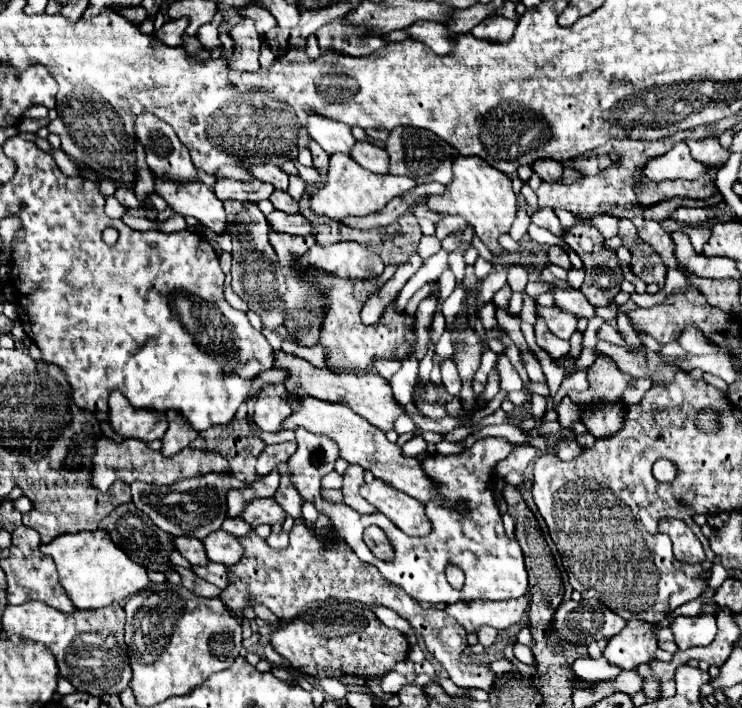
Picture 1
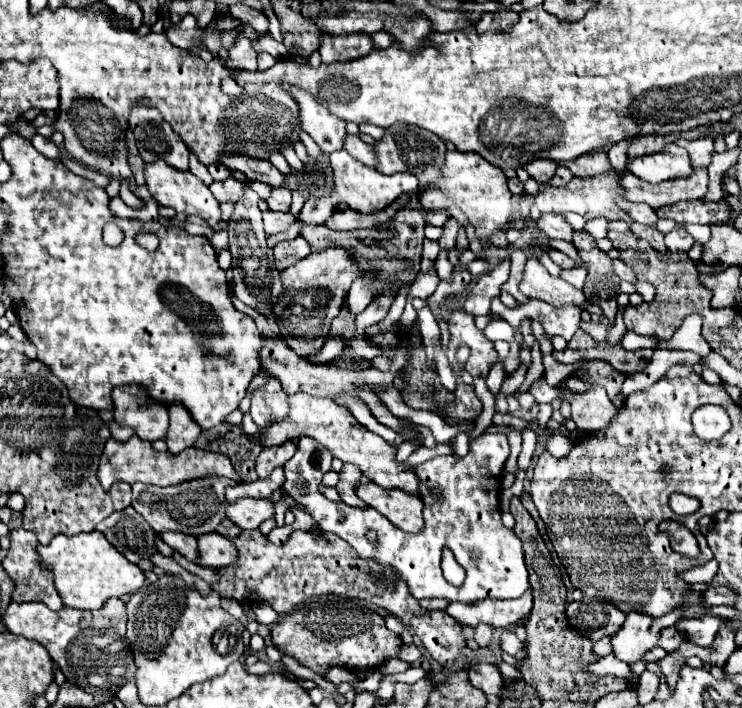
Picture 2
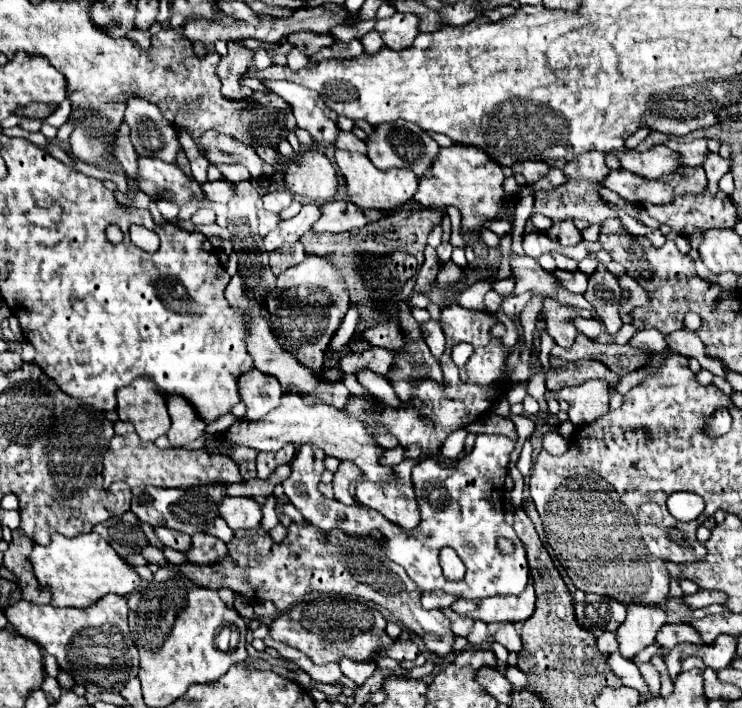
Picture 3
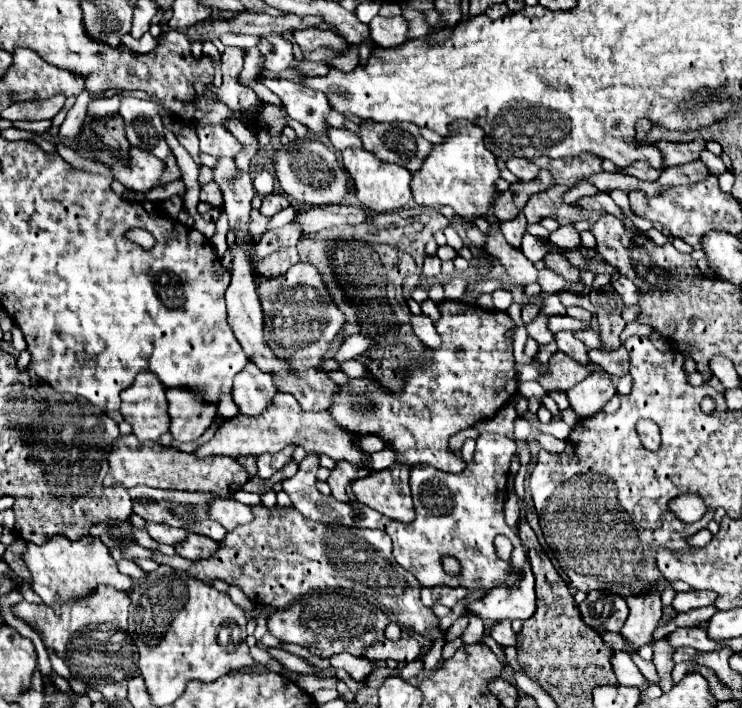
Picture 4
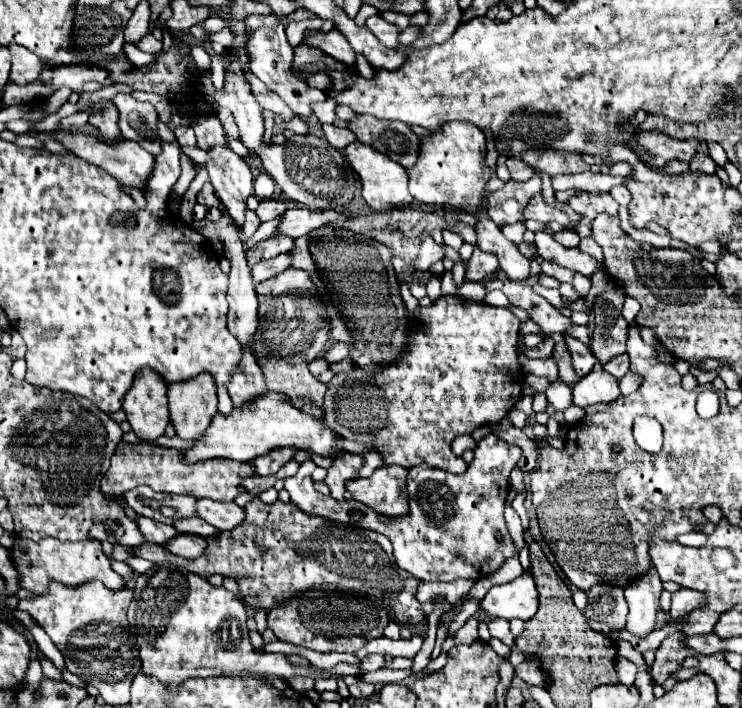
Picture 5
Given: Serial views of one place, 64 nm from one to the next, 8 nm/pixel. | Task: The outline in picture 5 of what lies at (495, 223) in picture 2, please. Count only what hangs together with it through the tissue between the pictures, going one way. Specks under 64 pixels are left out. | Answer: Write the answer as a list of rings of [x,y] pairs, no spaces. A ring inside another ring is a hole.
[[[448,122],[442,132],[424,140],[424,152],[420,160],[408,170],[410,194],[418,202],[435,206],[452,206],[464,212],[478,212],[486,200],[486,184],[492,178],[492,170],[486,164],[486,136],[470,122]]]

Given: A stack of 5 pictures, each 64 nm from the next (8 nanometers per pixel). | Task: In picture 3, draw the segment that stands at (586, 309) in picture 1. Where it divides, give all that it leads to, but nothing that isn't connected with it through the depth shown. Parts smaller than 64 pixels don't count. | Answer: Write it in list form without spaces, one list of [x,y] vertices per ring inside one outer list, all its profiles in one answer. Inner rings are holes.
[[[512,256],[512,274],[516,278],[516,288],[514,294],[522,292],[532,292],[534,296],[544,296],[544,298],[556,298],[562,290],[566,290],[548,270],[544,270],[538,260],[530,256]]]

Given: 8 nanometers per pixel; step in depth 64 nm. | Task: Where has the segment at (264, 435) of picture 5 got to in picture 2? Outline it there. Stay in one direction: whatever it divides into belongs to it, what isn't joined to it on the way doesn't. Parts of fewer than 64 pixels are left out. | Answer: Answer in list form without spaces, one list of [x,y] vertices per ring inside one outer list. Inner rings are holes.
[[[304,394],[290,396],[288,402],[290,414],[284,420],[272,424],[268,430],[264,430],[260,438],[254,438],[256,442],[264,446],[280,446],[288,440],[298,440],[300,436],[312,436],[342,462],[356,464],[372,482],[380,484],[382,488],[400,488],[404,492],[420,496],[418,492],[420,480],[414,468],[408,468],[406,462],[396,460],[396,446],[388,444],[384,438],[362,426],[346,406],[336,404],[332,398],[312,398]]]

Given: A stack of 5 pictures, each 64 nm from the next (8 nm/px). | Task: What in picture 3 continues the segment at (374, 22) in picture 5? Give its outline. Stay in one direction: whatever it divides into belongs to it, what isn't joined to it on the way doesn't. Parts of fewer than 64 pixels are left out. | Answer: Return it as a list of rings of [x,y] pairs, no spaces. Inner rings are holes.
[[[396,12],[390,18],[378,20],[374,26],[380,34],[386,46],[394,50],[410,48],[414,38],[420,34],[420,18],[416,14],[400,14]]]

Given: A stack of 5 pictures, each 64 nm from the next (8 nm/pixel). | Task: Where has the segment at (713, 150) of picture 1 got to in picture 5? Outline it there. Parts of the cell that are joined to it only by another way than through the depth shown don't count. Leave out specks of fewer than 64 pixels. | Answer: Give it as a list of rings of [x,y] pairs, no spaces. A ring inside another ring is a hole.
[[[638,130],[636,140],[652,156],[652,158],[642,156],[642,160],[646,160],[654,166],[666,166],[670,160],[690,162],[698,154],[698,146],[700,146],[700,140],[674,140],[664,134],[640,132],[640,130]]]

